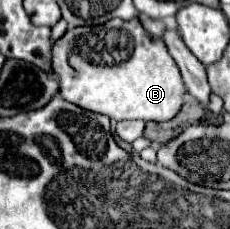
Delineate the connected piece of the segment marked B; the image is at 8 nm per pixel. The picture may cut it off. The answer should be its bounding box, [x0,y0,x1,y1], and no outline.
[51,19,185,121]

